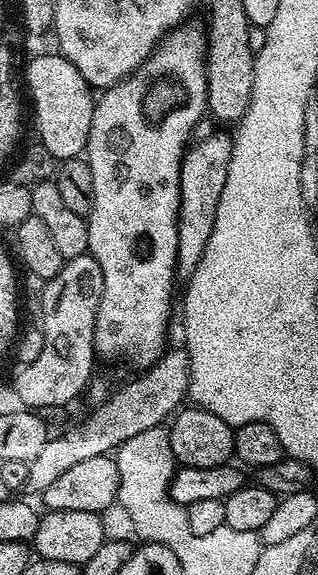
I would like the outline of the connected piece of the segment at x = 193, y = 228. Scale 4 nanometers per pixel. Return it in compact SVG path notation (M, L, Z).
M215 130L214 134L193 142L182 157L182 164L180 165L180 209L178 210L178 270L176 272L177 278L182 281L190 278L190 274L193 273L194 267L198 263L198 259L204 253L204 245L208 245L208 237L212 237L212 229L214 228L214 222L216 221L216 205L220 205L220 193L224 193L224 181L228 181L228 165L232 161L234 140L229 134L226 136L222 131L225 130Z

